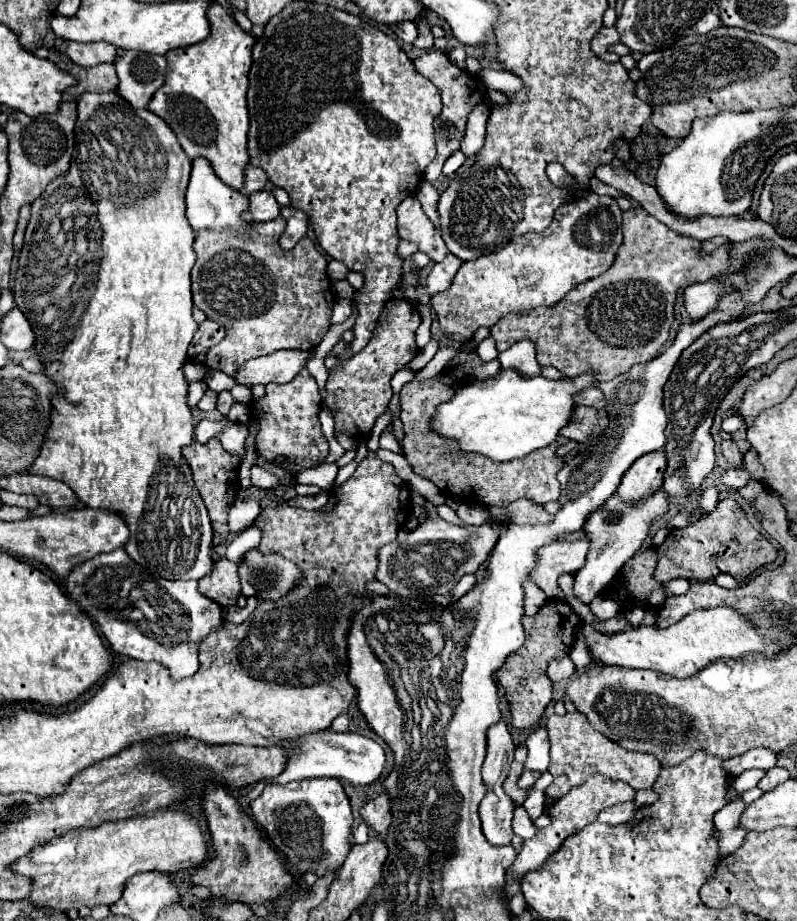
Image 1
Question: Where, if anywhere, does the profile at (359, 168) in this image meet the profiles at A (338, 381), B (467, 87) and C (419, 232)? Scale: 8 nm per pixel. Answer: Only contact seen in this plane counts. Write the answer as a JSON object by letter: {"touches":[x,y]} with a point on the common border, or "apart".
{"A":{"touches":[373,330]},"B":{"touches":[435,118]},"C":{"touches":[396,216]}}

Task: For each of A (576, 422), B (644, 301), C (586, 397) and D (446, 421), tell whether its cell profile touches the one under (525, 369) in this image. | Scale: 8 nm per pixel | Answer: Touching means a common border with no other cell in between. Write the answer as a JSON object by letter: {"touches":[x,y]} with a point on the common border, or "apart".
{"A":"apart","B":{"touches":[534,349]},"C":"apart","D":{"touches":[519,374]}}

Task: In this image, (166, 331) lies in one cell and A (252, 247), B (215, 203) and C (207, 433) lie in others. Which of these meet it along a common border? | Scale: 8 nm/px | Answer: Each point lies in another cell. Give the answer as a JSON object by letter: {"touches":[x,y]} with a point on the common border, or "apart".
{"A":{"touches":[191,269]},"B":{"touches":[184,199]},"C":{"touches":[193,434]}}

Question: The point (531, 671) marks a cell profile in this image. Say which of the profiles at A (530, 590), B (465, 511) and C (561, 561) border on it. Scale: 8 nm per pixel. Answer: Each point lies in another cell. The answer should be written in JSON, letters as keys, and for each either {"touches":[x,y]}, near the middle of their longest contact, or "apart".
{"A":{"touches":[539,609]},"B":"apart","C":{"touches":[556,599]}}

